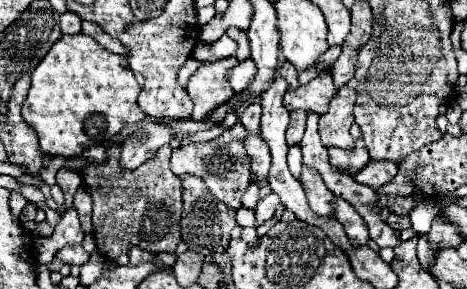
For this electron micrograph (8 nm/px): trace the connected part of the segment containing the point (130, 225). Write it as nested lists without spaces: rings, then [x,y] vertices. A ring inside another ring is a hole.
[[[120,144],[110,146],[104,166],[86,166],[82,170],[82,186],[94,200],[94,238],[98,252],[116,264],[128,264],[128,248],[140,246],[154,254],[176,252],[180,244],[182,218],[182,180],[170,172],[170,146],[156,150],[154,158],[140,164],[136,170],[120,168]]]

